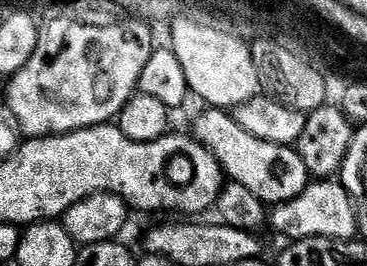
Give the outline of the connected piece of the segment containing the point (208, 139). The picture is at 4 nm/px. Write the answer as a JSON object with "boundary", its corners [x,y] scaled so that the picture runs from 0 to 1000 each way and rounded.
{"boundary":[[[559,402],[550,414],[550,425],[526,455],[523,511],[599,613],[605,654],[624,680],[662,688],[662,703],[673,703],[673,718],[684,718],[684,733],[695,733],[733,778],[768,771],[774,756],[790,756],[845,695],[847,669],[837,643],[837,613],[826,613],[826,598],[798,545],[763,545],[760,538],[698,519],[695,508],[684,508],[681,496],[665,489],[635,436],[608,406]]]}

